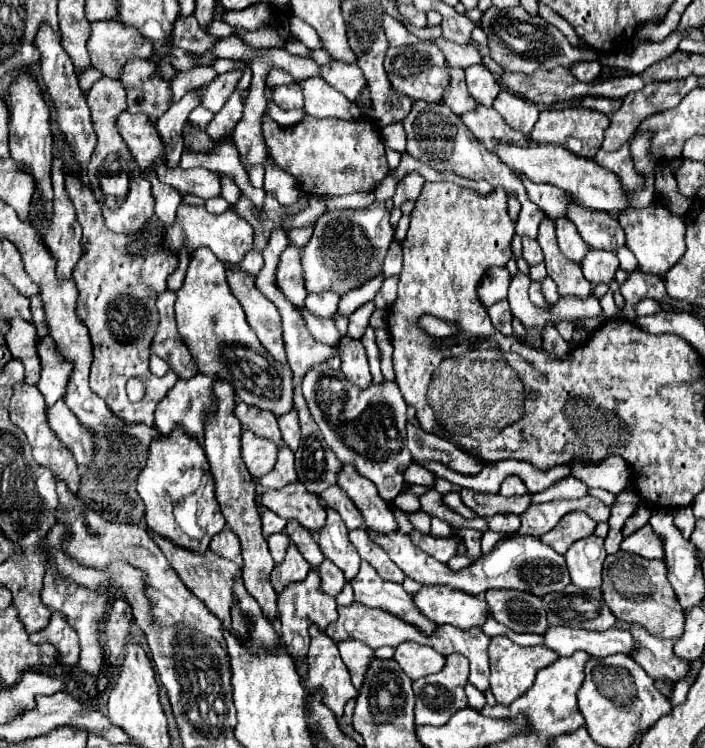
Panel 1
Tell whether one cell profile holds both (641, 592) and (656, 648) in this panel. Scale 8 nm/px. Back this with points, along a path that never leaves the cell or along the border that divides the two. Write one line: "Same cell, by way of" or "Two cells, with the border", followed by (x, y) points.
Two cells, with the border (618, 620), (624, 621), (625, 623), (627, 623), (627, 625), (640, 625), (641, 627), (644, 627), (653, 637), (676, 640)

